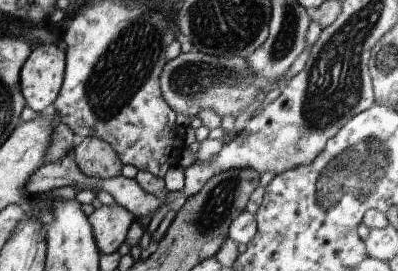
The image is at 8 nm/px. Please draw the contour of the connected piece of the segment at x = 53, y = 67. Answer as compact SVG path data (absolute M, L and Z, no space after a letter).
M38 43L22 67L19 81L26 105L34 112L44 112L58 98L65 75L63 49L54 43Z

